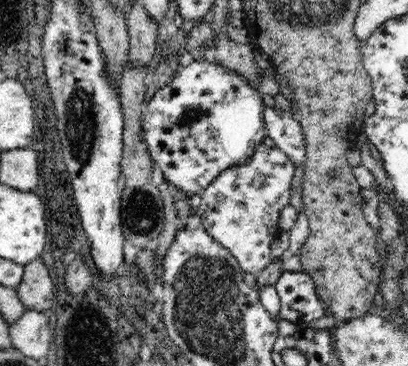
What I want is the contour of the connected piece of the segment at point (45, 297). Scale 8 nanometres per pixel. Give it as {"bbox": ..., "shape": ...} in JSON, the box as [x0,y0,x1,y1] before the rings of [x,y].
{"bbox":[17,258,54,312],"shape":[[[42,258],[29,261],[24,266],[22,281],[17,285],[18,297],[26,309],[34,309],[45,312],[52,307],[52,291],[54,283],[48,272],[48,267],[42,261]]]}

